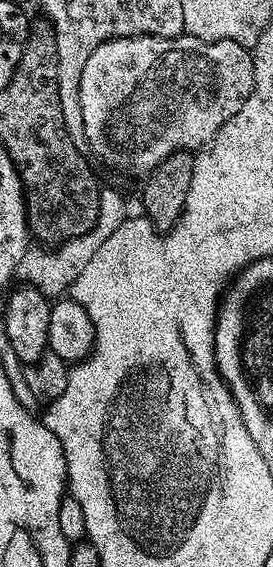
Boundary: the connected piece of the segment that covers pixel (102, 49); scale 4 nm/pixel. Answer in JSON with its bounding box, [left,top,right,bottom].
[79,35,255,175]

